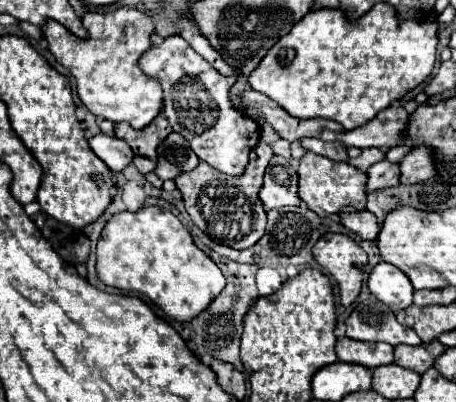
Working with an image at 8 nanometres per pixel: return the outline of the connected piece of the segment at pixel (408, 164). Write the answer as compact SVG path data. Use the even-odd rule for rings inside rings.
M413 148L399 164L403 184L425 182L437 174L435 152L431 152L431 148Z

